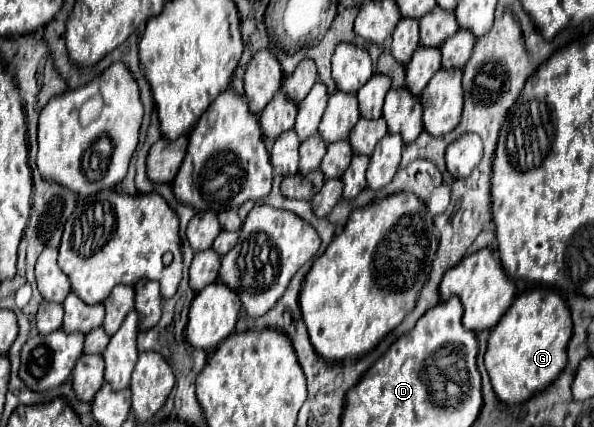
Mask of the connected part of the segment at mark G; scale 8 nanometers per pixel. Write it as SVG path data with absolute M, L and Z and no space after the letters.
M540 287L518 295L488 337L484 365L496 397L504 403L518 403L528 399L530 393L550 385L566 367L566 347L570 337L570 311L556 291Z

